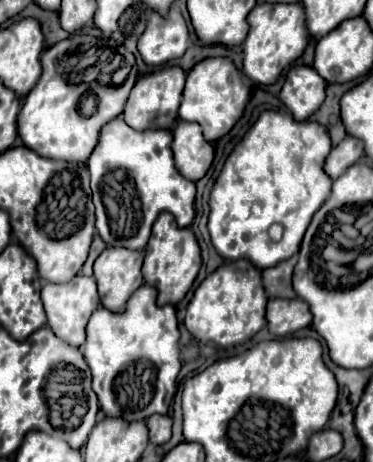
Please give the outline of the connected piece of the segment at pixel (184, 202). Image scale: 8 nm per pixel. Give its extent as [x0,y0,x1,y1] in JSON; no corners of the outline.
[86,116,196,250]

